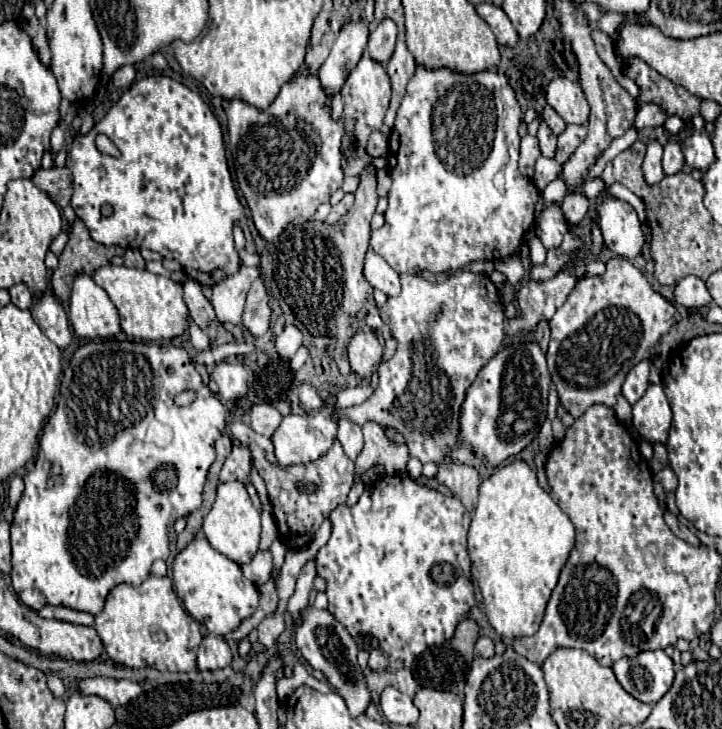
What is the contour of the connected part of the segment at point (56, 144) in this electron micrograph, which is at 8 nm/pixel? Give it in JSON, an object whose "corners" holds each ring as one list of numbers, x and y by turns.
{"corners":[[62,124,54,128,50,144,52,144,52,154,58,154,58,152,60,152,60,150,66,146,66,128,64,128]]}

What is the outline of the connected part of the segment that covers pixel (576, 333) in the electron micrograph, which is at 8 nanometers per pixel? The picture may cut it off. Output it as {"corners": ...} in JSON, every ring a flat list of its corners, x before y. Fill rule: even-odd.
{"corners":[[610,258,602,276,586,276,578,280,578,286,568,294,566,302,556,310,550,320,550,344,546,352,548,372,558,392,562,408,574,418,582,416,592,404,616,406,616,398,622,390,626,374,644,358,650,358,658,340,680,320,680,312,672,302,658,294,644,272,630,264,626,258]]}

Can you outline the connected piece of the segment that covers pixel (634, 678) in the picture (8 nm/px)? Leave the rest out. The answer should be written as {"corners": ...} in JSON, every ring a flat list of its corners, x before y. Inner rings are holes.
{"corners":[[650,650,640,652,634,658,620,658,612,668,622,688,646,704,656,704,674,682,672,658,664,650]]}

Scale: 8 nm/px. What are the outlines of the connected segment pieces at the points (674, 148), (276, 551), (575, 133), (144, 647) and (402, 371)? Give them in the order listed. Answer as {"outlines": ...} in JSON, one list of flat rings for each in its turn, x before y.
{"outlines":[[[668,140,668,144,664,146,664,156,662,156,662,168,666,176,678,174,684,170,684,156,680,150,680,144,676,140]],[[276,540,276,542,272,544,272,548,270,548,270,554,272,554,272,560,274,560,272,574,274,574,274,582,276,582,276,580,278,580,278,572,280,572,280,568,282,568,282,564,284,564,286,546,284,546,280,540]],[[568,124,566,130,558,136,558,146,556,146,556,162,564,164,574,150,580,146,580,142,586,138,586,126,578,126,578,124]],[[148,576,140,586,120,584,106,600,106,606,96,614,96,632,100,634,106,654,126,668,152,666,160,672,192,672,196,670,196,654,202,642,200,624,184,610,174,594,168,576]],[[462,272,440,284,430,284,416,274,402,274,400,282,402,294,388,298,380,308,384,320,382,336,398,342,396,352,380,364,380,386,372,396,360,406,342,410,340,416,352,416,356,424,374,420,382,428,394,428,406,438,410,456,422,464,438,464,462,446,460,408,480,368,502,346,504,306,496,286,486,274]]]}

